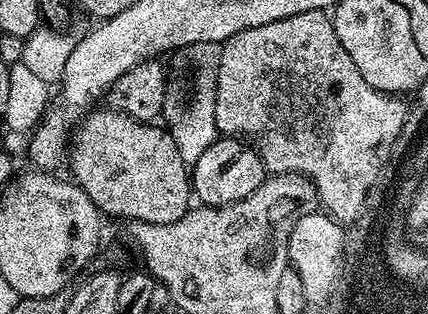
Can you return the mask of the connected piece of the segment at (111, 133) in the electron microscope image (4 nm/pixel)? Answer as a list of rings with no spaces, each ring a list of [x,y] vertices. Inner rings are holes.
[[[93,109],[83,119],[80,142],[70,146],[70,164],[76,185],[81,186],[101,215],[123,220],[149,221],[150,224],[170,224],[190,209],[190,170],[178,156],[178,144],[174,144],[171,133],[163,125],[145,124],[115,109]]]

